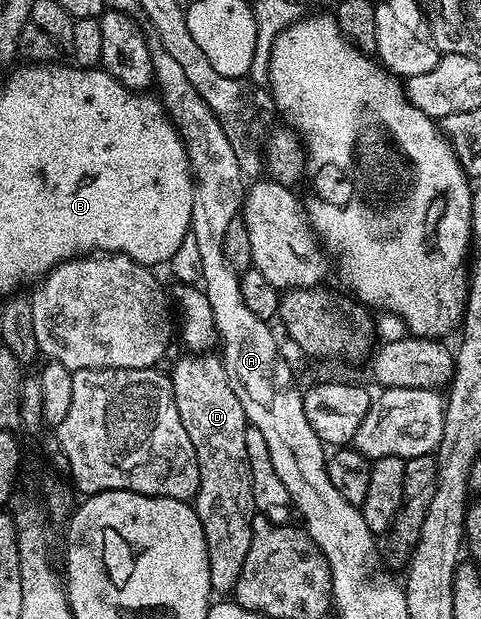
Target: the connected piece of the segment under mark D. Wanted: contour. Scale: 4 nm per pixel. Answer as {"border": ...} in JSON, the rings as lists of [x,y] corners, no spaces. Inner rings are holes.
{"border":[[[187,354],[169,372],[171,389],[181,416],[181,426],[189,434],[199,463],[199,489],[193,501],[195,513],[205,534],[209,554],[211,590],[215,594],[231,594],[239,583],[239,575],[247,556],[253,551],[251,523],[257,517],[249,450],[245,446],[247,429],[245,410],[237,402],[237,394],[229,386],[222,359],[215,354]]]}

